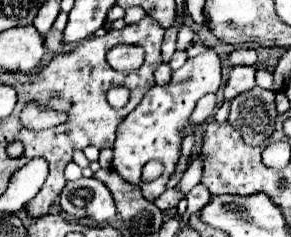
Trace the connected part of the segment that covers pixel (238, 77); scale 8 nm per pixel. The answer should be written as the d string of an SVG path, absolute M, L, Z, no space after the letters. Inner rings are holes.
M234 66L234 70L230 72L230 78L226 82L226 88L224 88L226 100L232 100L242 92L252 90L256 86L254 74L256 74L254 66Z

